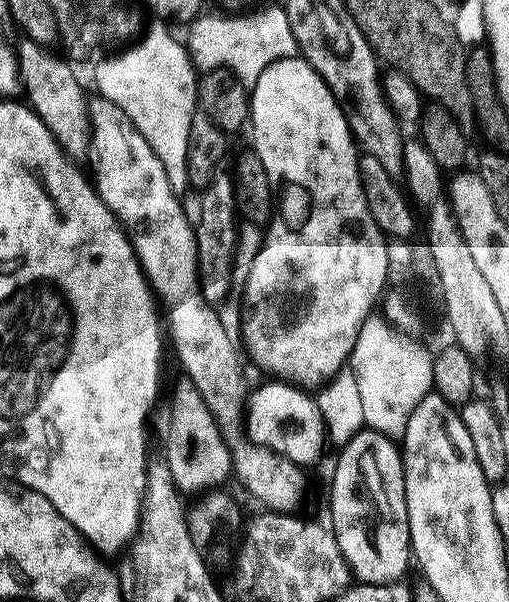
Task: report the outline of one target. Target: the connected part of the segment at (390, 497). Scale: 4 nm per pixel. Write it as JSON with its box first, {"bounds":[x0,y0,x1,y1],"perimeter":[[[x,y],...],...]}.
{"bounds":[329,431,412,584],"perimeter":[[[358,431],[347,441],[334,468],[334,481],[330,484],[329,527],[346,559],[353,579],[363,584],[392,584],[403,579],[406,567],[412,564],[410,527],[406,509],[406,470],[404,456],[393,439],[379,432]]]}

